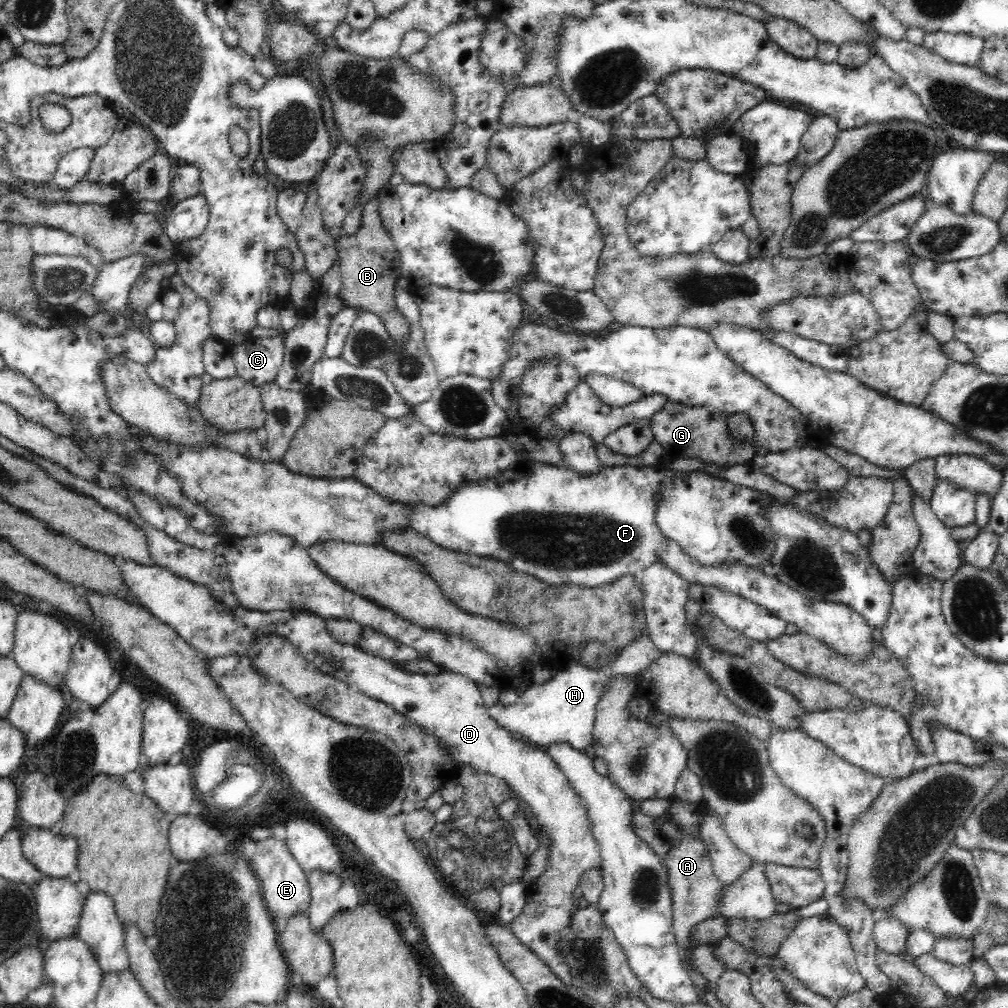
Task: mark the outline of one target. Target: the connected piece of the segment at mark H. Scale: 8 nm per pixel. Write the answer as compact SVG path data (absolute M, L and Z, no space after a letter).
M646 631L638 640L628 643L623 649L624 652L614 662L599 669L574 663L567 669L558 670L544 684L530 685L514 704L501 705L496 702L492 706L486 706L488 715L494 723L510 732L519 732L527 742L537 748L544 749L553 744L566 743L576 750L588 751L593 742L596 705L609 684L617 676L630 677L640 672L661 654Z

